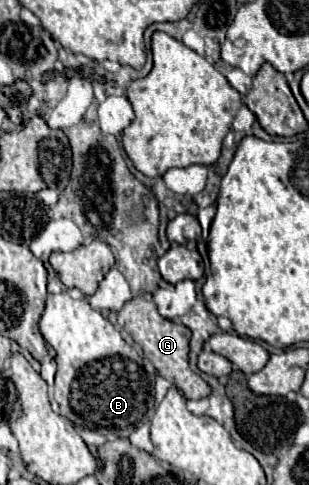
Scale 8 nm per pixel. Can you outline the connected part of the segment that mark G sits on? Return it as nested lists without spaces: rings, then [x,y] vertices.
[[[140,294],[134,296],[124,308],[122,308],[122,316],[124,316],[124,326],[128,328],[132,340],[144,348],[144,356],[154,364],[154,368],[158,370],[160,376],[164,376],[166,380],[170,380],[188,400],[196,400],[196,398],[204,398],[210,396],[210,386],[208,382],[204,382],[198,374],[194,374],[188,366],[188,342],[190,342],[190,330],[182,324],[174,324],[166,318],[162,318],[156,310],[156,304],[152,300],[152,294]]]

